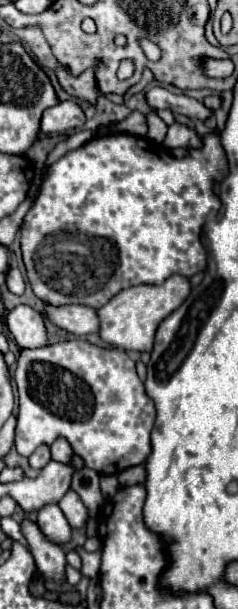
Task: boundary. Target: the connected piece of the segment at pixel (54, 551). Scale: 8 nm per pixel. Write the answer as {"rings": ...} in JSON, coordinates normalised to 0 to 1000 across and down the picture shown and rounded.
{"rings":[[[122,852],[88,859],[88,872],[113,882],[113,892],[130,898],[130,911],[147,918],[164,941],[197,954],[265,961],[273,957],[273,928],[282,928],[273,905],[248,895],[197,888],[181,882],[181,875],[164,872],[164,865]]]}

